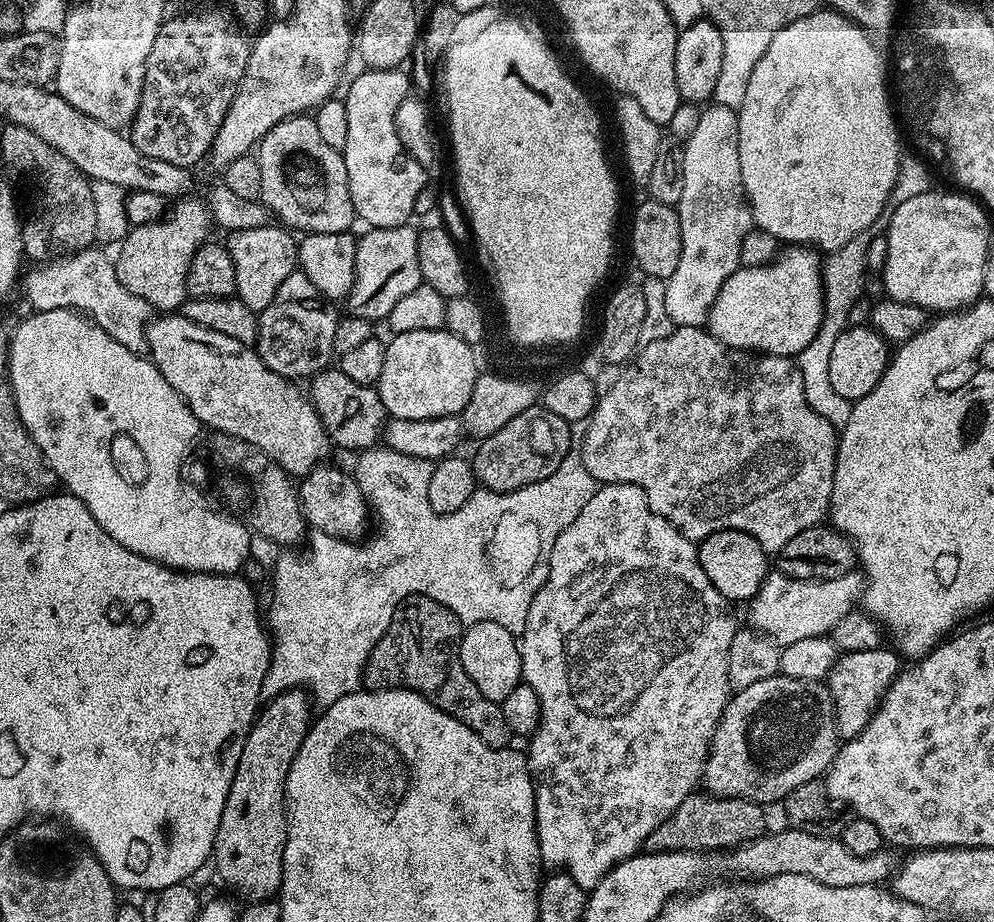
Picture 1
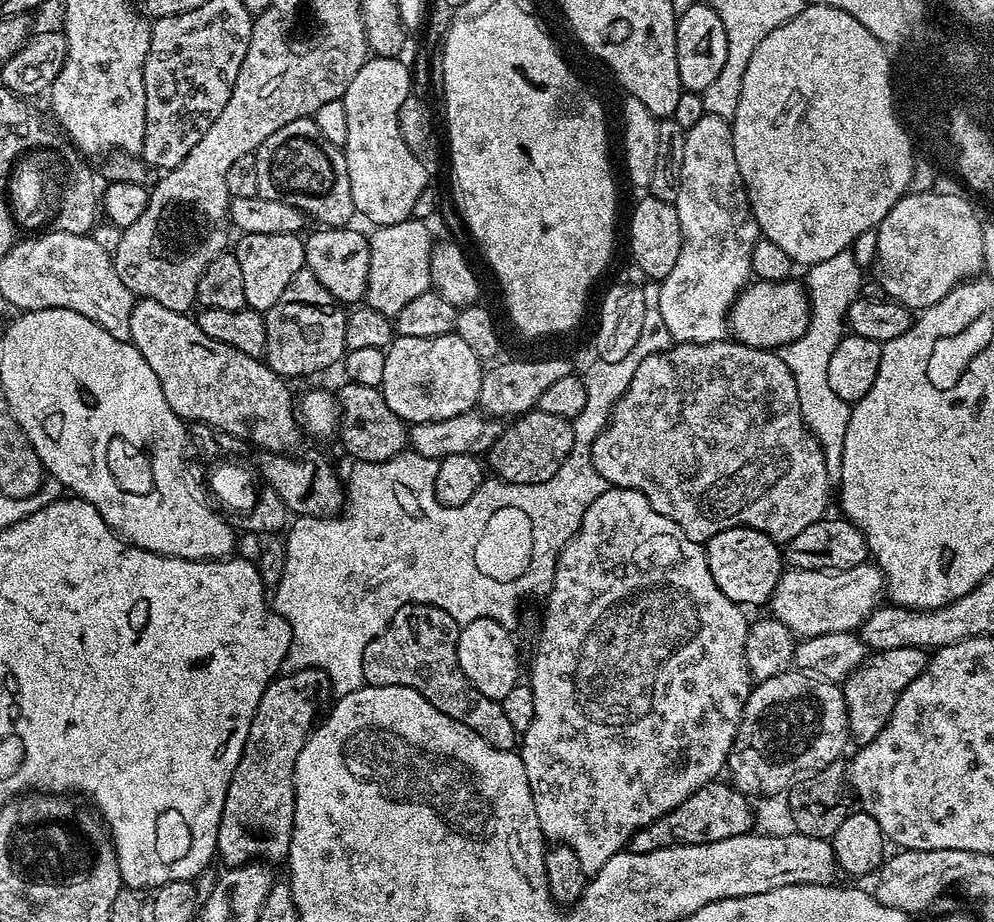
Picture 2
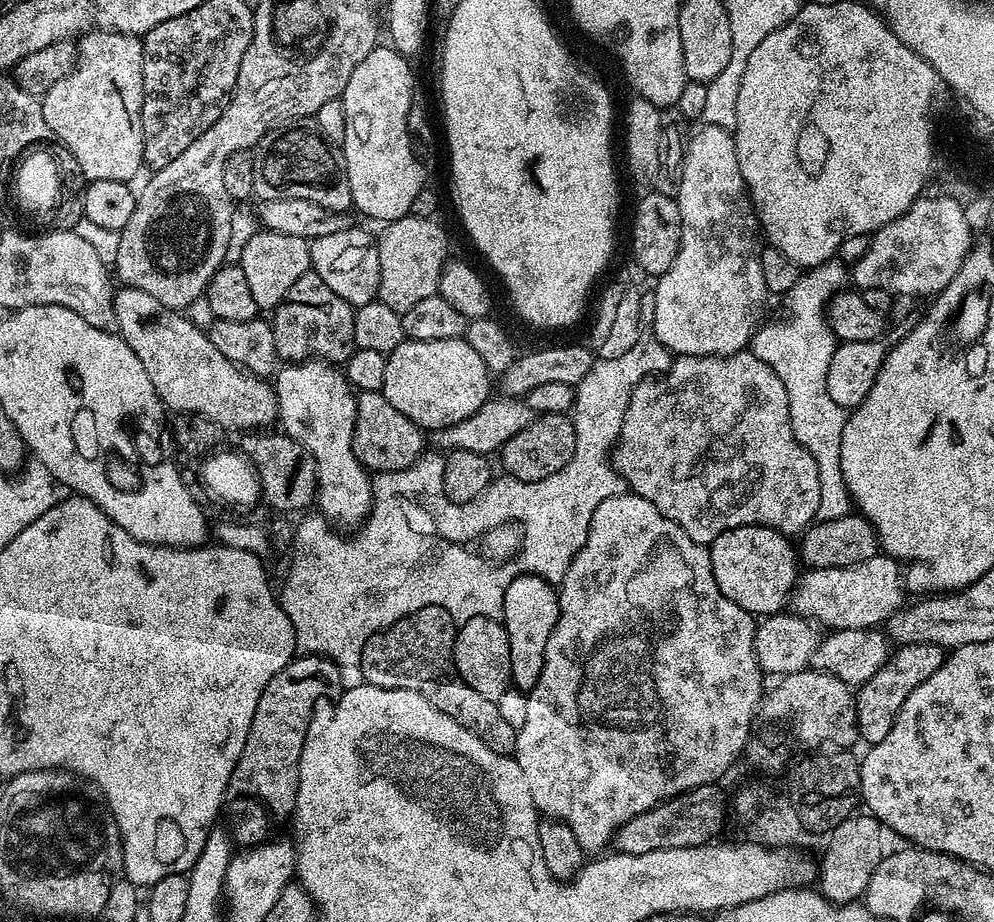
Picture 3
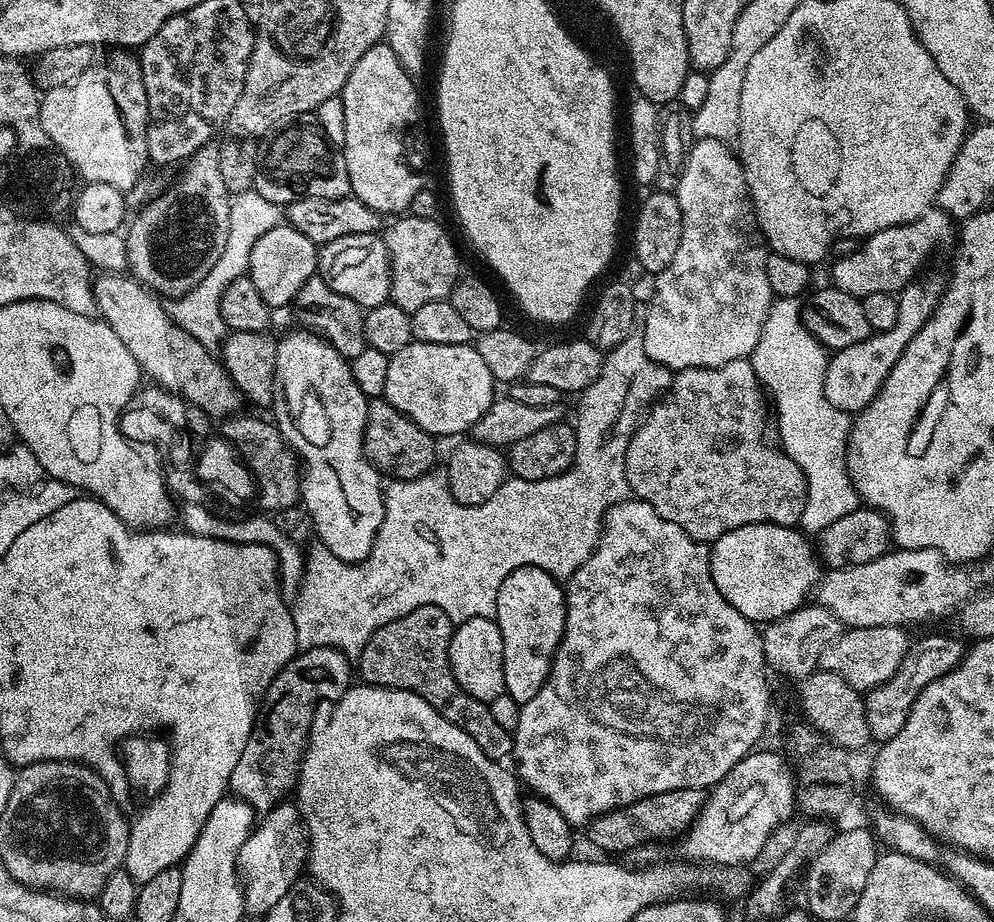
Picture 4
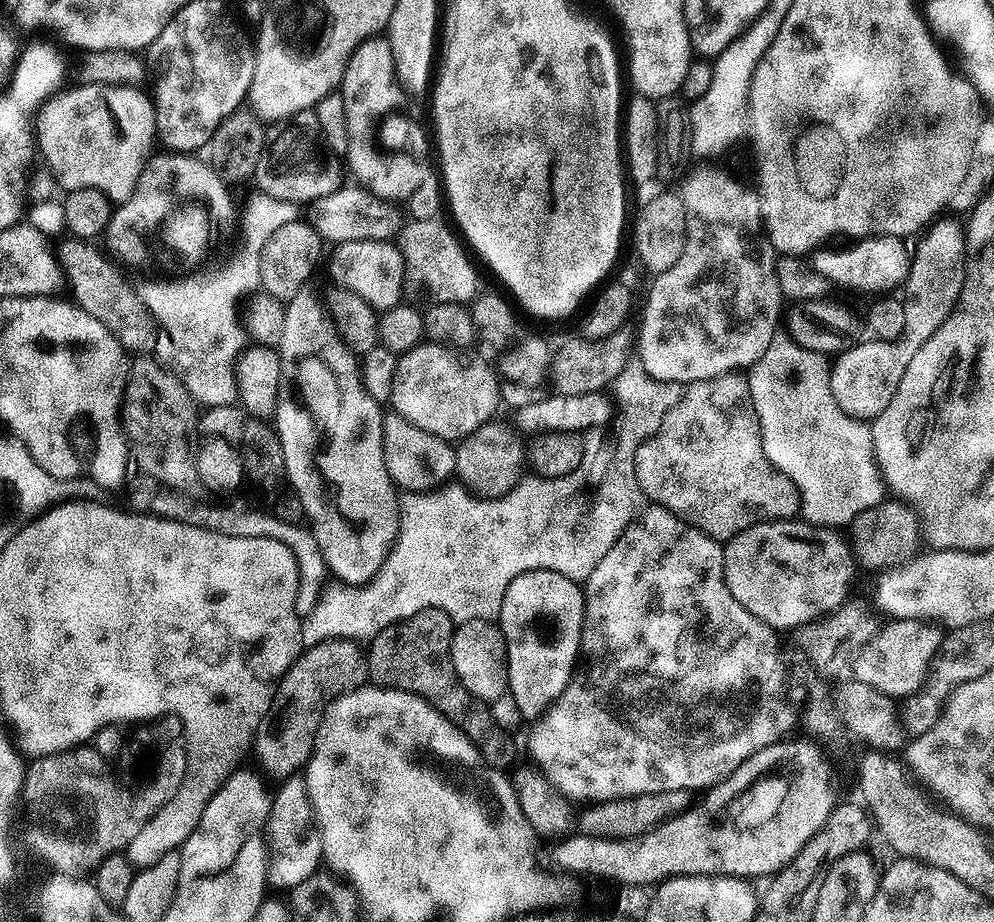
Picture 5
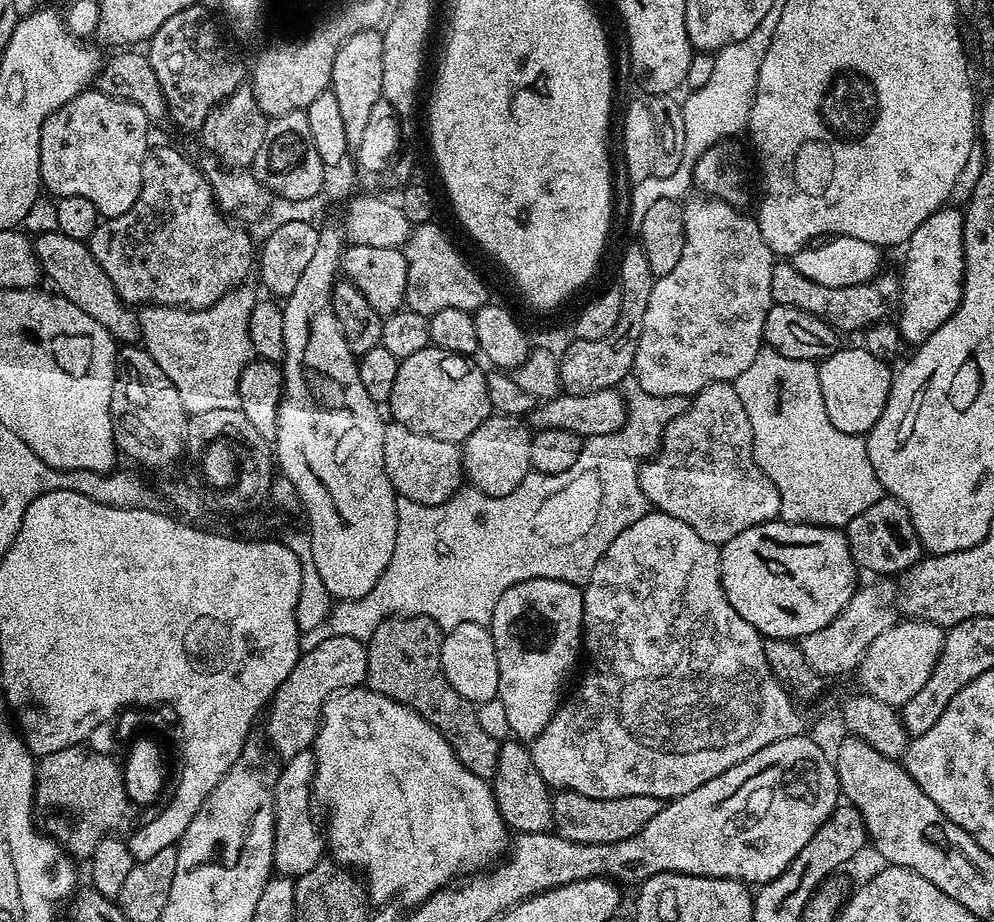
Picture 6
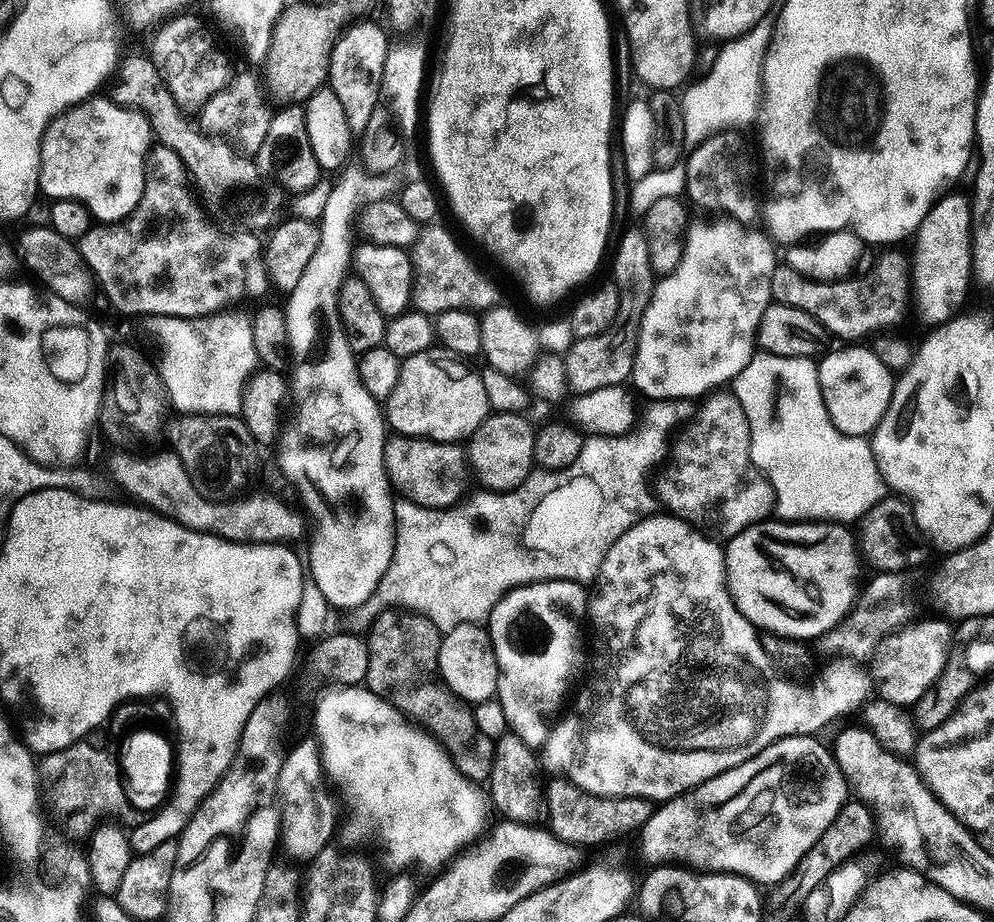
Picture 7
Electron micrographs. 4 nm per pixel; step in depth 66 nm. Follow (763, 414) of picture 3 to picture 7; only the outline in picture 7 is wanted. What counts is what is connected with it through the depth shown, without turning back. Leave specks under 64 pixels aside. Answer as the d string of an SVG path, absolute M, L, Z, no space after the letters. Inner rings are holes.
M716 390L701 404L704 405L701 408L699 405L698 417L691 425L692 430L686 433L677 444L675 441L676 469L664 480L664 500L662 496L662 502L663 505L665 502L669 507L667 509L671 515L687 520L693 528L706 536L727 542L752 524L759 524L769 519L774 508L774 497L767 478L752 464L750 426L746 422L746 414L738 398L732 395L731 391Z

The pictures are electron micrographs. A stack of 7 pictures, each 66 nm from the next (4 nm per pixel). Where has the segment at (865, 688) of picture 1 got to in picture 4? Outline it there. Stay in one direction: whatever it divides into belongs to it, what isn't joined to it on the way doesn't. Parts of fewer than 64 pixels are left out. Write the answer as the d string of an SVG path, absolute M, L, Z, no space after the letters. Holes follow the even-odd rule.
M959 635L956 636L946 636L938 644L929 644L926 640L920 640L916 644L915 641L909 647L906 658L902 658L902 666L898 666L895 674L876 688L871 688L864 696L868 735L873 741L883 742L894 738L894 734L898 734L898 730L906 726L906 718L918 694L922 694L922 690L926 690L930 682L942 678L942 674L948 674L964 659L966 644L963 642L965 641Z

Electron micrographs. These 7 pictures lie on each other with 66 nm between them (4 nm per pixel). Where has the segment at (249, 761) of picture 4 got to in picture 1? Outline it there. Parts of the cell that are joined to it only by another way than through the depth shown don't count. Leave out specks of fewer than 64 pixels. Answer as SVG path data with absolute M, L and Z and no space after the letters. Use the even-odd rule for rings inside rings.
M290 688L281 696L271 697L259 709L252 721L252 729L242 746L242 754L238 758L238 766L234 770L234 778L230 782L230 794L226 794L226 806L222 810L222 818L218 822L216 837L212 843L211 859L216 860L216 872L232 888L237 888L252 902L271 900L280 891L282 882L282 854L288 837L288 814L284 802L284 787L290 766L306 738L308 729L314 719L313 705L309 693Z

